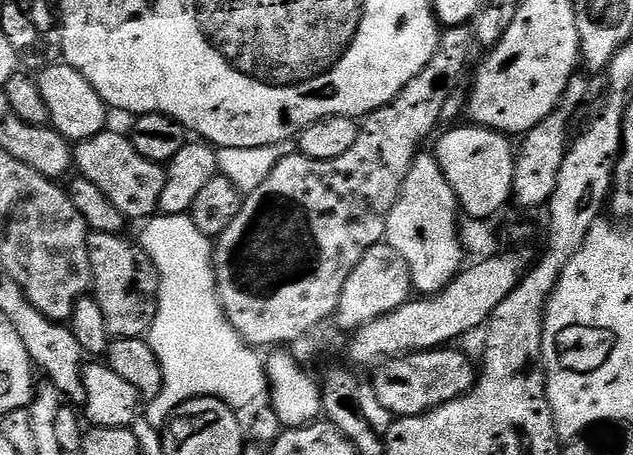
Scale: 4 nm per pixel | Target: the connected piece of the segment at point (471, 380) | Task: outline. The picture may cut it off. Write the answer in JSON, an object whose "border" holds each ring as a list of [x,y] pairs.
{"border":[[[454,347],[433,351],[411,351],[400,357],[383,360],[373,370],[374,397],[395,418],[415,417],[429,413],[436,405],[443,405],[469,393],[476,380],[476,365]]]}

